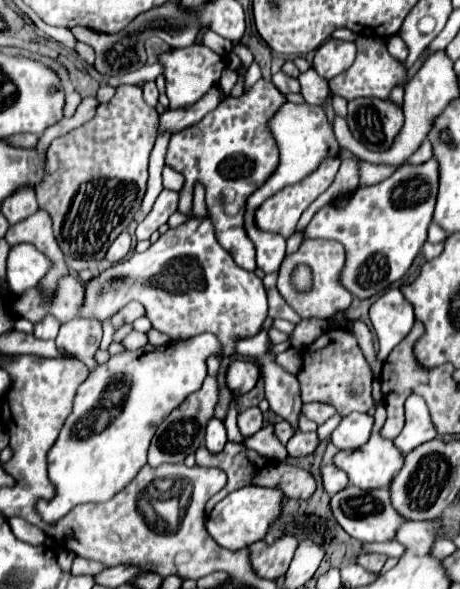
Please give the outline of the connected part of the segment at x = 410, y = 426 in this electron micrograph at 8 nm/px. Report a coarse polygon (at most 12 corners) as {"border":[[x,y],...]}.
{"border":[[425,400],[405,402],[405,428],[393,440],[401,454],[429,442],[437,432]]}

